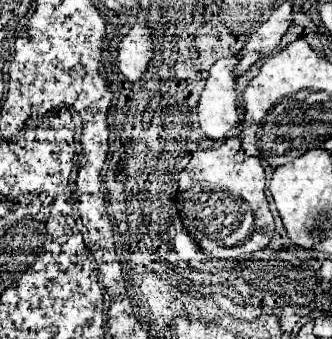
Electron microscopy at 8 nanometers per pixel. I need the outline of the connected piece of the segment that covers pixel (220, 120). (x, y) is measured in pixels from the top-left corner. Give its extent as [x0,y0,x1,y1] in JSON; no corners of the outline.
[198,55,238,141]

